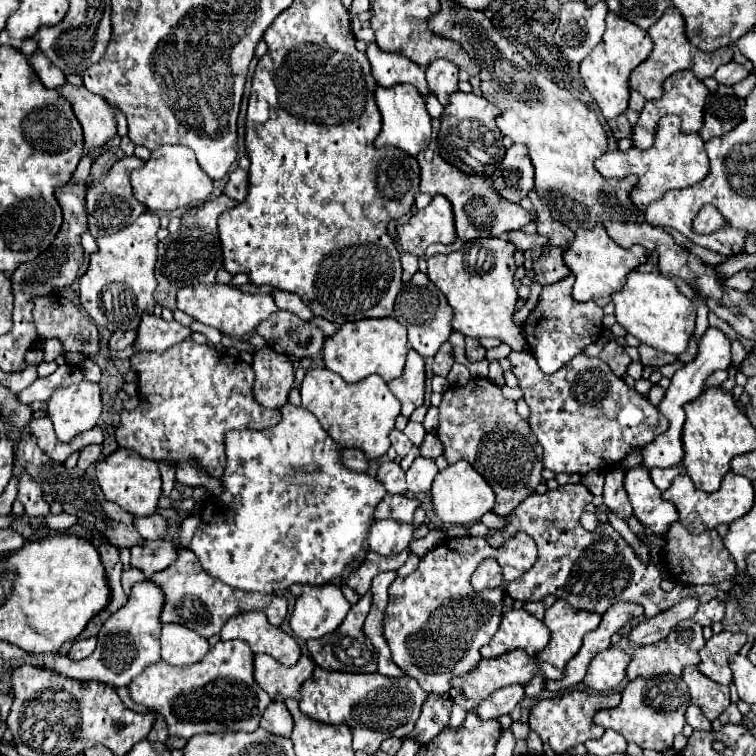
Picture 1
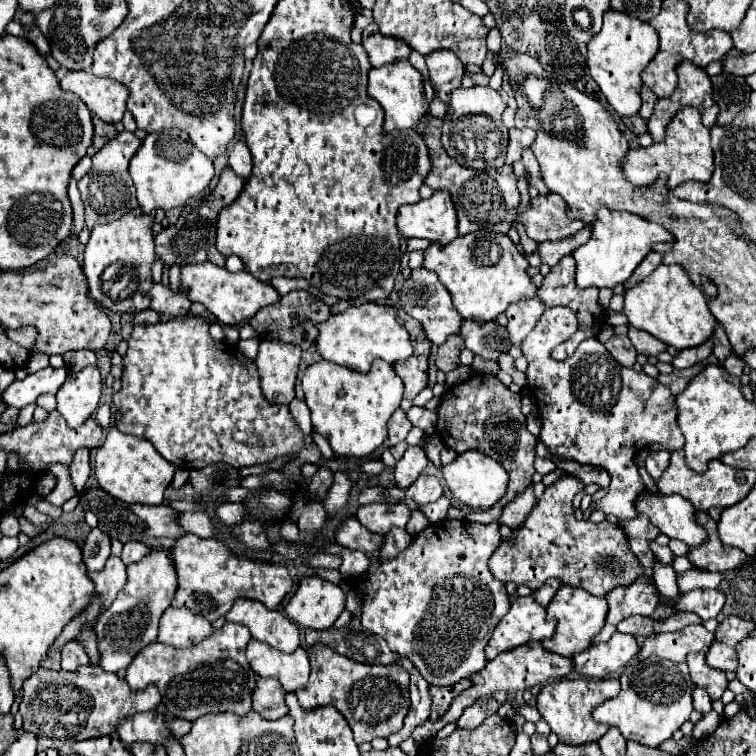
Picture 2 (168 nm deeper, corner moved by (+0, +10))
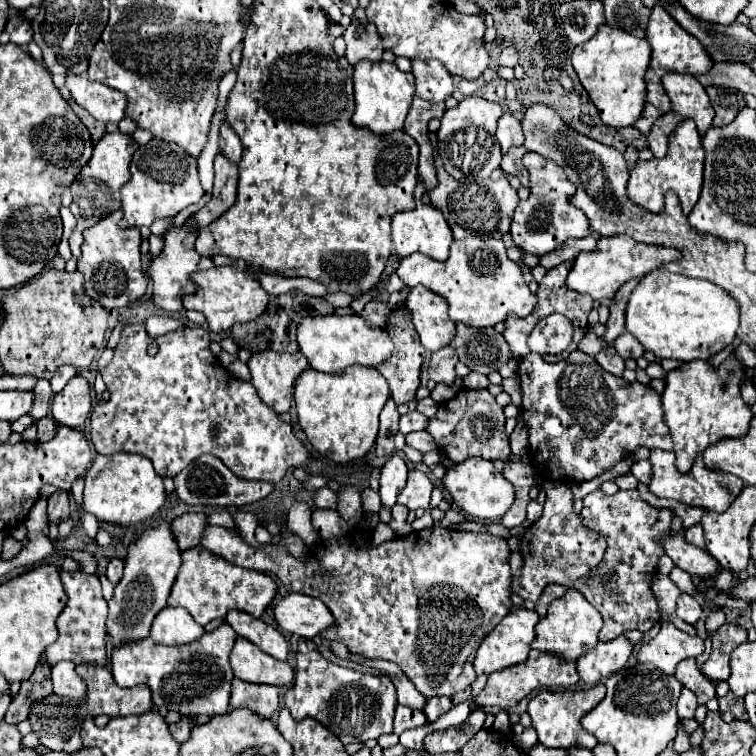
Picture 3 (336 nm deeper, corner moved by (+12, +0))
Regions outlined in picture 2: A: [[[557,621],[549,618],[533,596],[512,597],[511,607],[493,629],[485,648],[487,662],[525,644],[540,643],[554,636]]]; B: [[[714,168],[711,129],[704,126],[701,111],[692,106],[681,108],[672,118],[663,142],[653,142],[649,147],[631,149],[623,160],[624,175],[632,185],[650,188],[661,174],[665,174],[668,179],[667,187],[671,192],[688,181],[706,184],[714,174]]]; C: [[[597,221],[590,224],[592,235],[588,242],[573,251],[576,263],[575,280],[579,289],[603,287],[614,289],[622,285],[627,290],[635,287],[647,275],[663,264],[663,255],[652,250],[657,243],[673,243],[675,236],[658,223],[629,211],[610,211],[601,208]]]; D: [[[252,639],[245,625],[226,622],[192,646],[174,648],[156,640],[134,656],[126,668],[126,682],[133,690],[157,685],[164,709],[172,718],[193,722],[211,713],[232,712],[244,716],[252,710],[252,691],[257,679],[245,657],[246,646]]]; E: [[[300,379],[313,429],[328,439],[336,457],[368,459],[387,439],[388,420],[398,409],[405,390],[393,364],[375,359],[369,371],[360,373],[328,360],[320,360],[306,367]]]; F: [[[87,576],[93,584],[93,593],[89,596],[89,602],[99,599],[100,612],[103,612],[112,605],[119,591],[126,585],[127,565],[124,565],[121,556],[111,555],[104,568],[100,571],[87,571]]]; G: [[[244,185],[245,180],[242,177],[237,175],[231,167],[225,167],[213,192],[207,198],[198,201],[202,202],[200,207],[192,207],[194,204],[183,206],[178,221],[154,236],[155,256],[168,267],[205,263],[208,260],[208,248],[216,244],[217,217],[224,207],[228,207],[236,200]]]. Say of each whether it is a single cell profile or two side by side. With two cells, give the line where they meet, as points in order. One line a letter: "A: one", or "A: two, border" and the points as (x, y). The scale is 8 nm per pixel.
A: one
B: one
C: two, border (652, 251), (639, 263), (623, 284)
D: one
E: one
F: one
G: one

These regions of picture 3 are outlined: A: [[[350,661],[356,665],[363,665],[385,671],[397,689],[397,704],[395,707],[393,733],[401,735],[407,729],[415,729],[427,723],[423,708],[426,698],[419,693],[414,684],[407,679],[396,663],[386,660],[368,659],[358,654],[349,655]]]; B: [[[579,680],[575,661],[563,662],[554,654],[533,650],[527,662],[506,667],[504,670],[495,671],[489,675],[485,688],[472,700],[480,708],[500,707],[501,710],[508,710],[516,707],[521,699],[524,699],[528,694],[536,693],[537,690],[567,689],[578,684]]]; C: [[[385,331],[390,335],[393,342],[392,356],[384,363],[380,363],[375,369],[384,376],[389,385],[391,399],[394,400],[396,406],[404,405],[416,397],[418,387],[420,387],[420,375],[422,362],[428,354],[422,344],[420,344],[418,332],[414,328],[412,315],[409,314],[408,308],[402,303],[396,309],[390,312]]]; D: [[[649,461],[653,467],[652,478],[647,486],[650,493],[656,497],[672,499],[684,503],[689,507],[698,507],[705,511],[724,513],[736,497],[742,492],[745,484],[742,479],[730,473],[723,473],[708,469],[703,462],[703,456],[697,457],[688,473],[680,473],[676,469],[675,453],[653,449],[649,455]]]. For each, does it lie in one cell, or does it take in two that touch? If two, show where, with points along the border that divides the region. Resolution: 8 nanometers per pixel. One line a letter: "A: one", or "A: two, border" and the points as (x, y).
A: two, border (397, 703), (400, 702), (422, 710)
B: one
C: one
D: one

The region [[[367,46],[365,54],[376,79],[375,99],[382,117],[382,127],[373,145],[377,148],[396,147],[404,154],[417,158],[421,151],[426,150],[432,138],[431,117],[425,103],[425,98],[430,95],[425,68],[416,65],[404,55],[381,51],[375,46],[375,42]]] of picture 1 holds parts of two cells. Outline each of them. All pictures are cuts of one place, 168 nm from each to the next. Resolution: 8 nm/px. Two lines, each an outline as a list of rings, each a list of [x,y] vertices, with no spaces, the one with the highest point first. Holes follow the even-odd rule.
[[[375,42],[369,43],[366,57],[370,61],[372,75],[377,86],[390,88],[397,84],[416,87],[422,98],[428,98],[430,89],[425,77],[425,68],[416,65],[404,55],[381,51]]]
[[[397,84],[390,88],[377,86],[375,99],[382,117],[382,127],[373,145],[377,148],[392,146],[404,154],[417,158],[426,150],[431,141],[431,117],[426,110],[425,98],[422,98],[416,87],[409,84]]]

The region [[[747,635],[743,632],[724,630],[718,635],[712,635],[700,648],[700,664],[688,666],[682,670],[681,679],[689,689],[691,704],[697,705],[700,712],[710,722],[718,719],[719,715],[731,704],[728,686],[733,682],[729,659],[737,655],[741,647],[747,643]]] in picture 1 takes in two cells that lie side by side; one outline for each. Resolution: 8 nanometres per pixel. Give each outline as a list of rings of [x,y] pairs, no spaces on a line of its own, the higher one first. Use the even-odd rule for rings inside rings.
[[[724,630],[712,635],[700,648],[700,664],[697,665],[702,675],[708,679],[729,686],[733,682],[729,659],[737,655],[741,647],[747,643],[747,635],[743,632]]]
[[[697,666],[685,667],[681,679],[689,689],[691,704],[697,705],[702,715],[710,722],[718,719],[731,704],[728,686],[708,679]]]

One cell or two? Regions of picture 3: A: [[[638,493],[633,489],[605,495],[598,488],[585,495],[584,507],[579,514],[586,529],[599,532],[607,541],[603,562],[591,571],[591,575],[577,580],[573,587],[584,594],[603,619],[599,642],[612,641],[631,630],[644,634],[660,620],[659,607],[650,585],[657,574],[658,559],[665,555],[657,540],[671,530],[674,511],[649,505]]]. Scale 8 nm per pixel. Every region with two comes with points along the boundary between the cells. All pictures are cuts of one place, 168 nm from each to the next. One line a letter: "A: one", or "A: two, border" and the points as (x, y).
A: one

